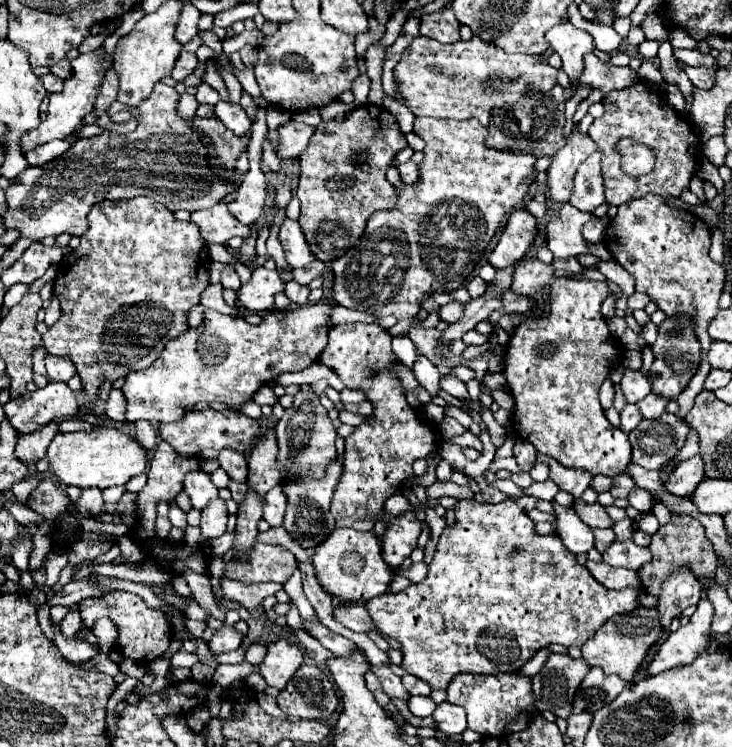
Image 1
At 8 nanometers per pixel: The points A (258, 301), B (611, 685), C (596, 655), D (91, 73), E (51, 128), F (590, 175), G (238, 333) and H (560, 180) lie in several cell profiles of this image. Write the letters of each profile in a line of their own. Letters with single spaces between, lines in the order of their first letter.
A
B
C
D E
F
G
H

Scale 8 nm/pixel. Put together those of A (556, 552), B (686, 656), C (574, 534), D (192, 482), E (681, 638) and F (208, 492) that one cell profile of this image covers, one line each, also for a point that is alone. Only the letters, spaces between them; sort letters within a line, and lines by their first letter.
A
B E
C
D F

